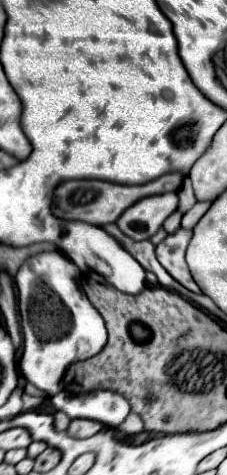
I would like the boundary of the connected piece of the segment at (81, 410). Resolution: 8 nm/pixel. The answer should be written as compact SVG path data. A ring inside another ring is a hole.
M60 391L50 401L58 411L64 411L72 419L94 419L106 427L118 427L130 413L128 401L116 391L90 391L80 395Z

